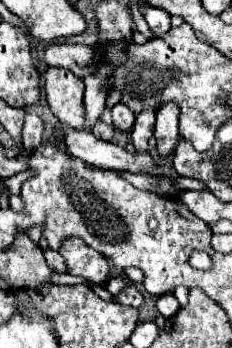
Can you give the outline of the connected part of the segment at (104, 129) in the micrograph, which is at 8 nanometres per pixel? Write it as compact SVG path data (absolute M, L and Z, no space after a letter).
M98 121L98 123L92 127L92 133L94 133L98 139L102 139L102 141L112 141L112 137L114 137L114 127Z

